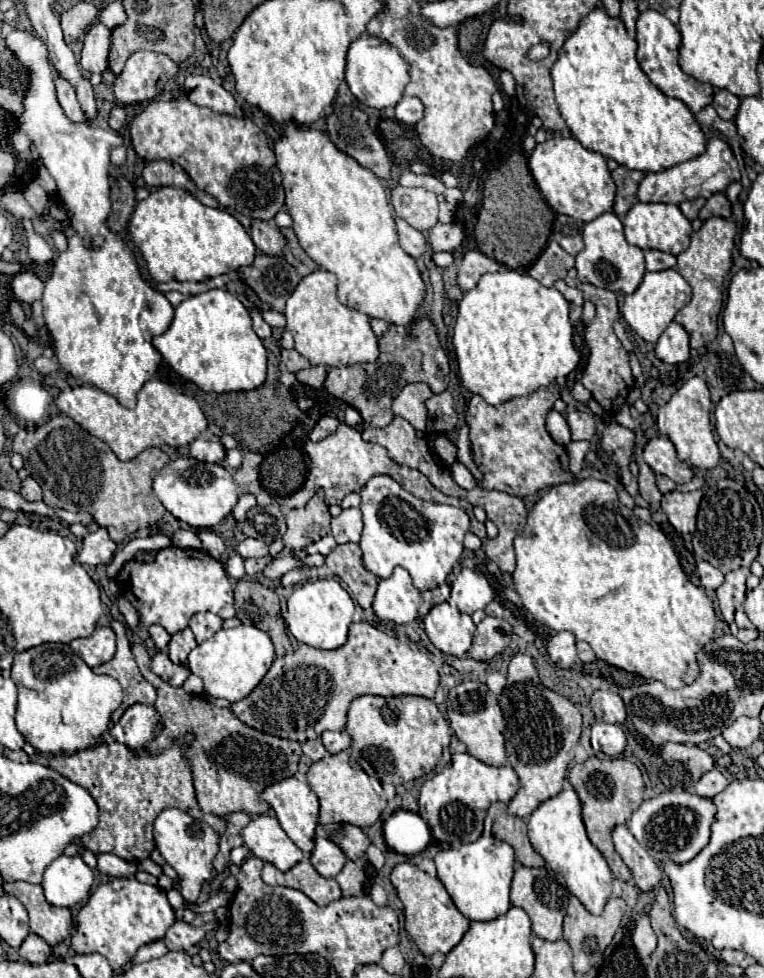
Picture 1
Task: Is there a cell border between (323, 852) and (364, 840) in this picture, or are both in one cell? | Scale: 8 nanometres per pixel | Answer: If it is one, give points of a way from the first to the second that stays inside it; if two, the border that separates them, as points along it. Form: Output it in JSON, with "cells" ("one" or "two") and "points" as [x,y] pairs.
{"cells":"two","points":[[315,836],[323,836],[323,838],[334,841],[344,851],[347,860]]}

